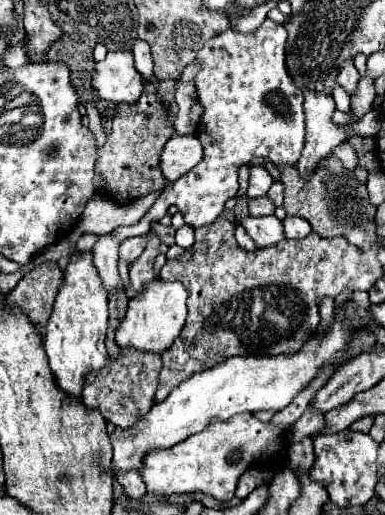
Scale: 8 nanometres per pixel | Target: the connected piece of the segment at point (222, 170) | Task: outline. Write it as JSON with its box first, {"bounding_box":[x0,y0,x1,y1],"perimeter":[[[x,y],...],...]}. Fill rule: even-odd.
{"bounding_box":[115,17,305,239],"perimeter":[[[267,17],[253,33],[239,33],[229,27],[199,49],[195,57],[199,73],[193,83],[197,99],[205,109],[197,125],[197,137],[205,149],[203,159],[165,189],[137,225],[117,227],[115,233],[121,239],[145,235],[149,217],[163,219],[171,205],[175,205],[183,213],[185,223],[195,229],[213,223],[223,213],[225,201],[237,195],[239,167],[253,157],[271,159],[275,165],[297,163],[305,145],[303,93],[287,73],[285,39],[287,29]]]}

